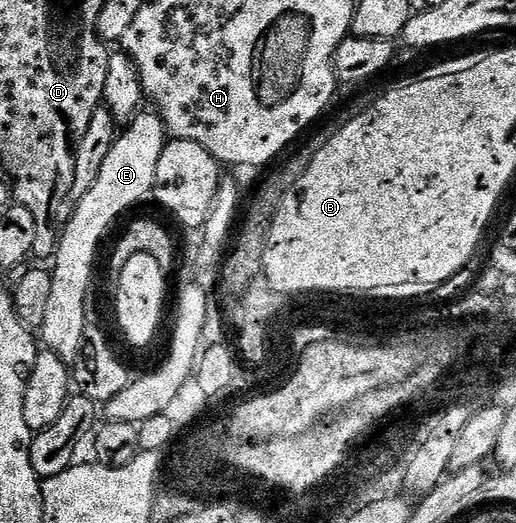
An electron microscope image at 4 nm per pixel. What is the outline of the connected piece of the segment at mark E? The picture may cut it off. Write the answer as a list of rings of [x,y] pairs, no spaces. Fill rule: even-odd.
[[[141,110],[136,117],[117,135],[116,144],[106,154],[94,186],[86,190],[81,200],[75,201],[72,217],[58,236],[56,255],[51,265],[52,285],[50,286],[50,306],[46,306],[46,322],[38,329],[39,339],[47,351],[58,354],[66,362],[75,362],[82,350],[86,331],[84,307],[88,304],[88,287],[92,284],[92,267],[96,264],[96,251],[104,240],[104,235],[112,228],[112,223],[127,208],[135,206],[139,200],[153,195],[156,186],[158,158],[166,143],[166,129],[159,115],[152,110]]]

